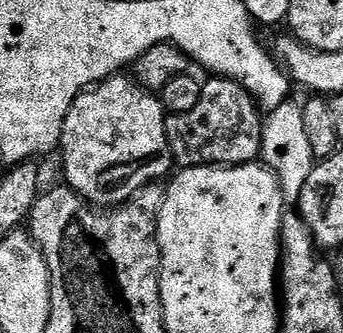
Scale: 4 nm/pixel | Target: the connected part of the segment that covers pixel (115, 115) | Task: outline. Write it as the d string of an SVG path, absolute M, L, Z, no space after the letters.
M113 75L84 91L70 105L62 125L58 151L64 154L63 182L101 209L119 207L138 189L163 180L174 167L163 105L153 92L126 76Z

